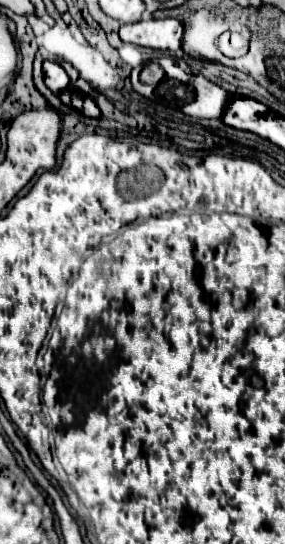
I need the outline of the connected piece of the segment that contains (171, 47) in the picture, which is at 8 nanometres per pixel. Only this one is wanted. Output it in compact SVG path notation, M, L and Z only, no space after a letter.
M142 19L120 27L122 41L160 51L178 51L182 47L182 35L184 27L178 19Z

